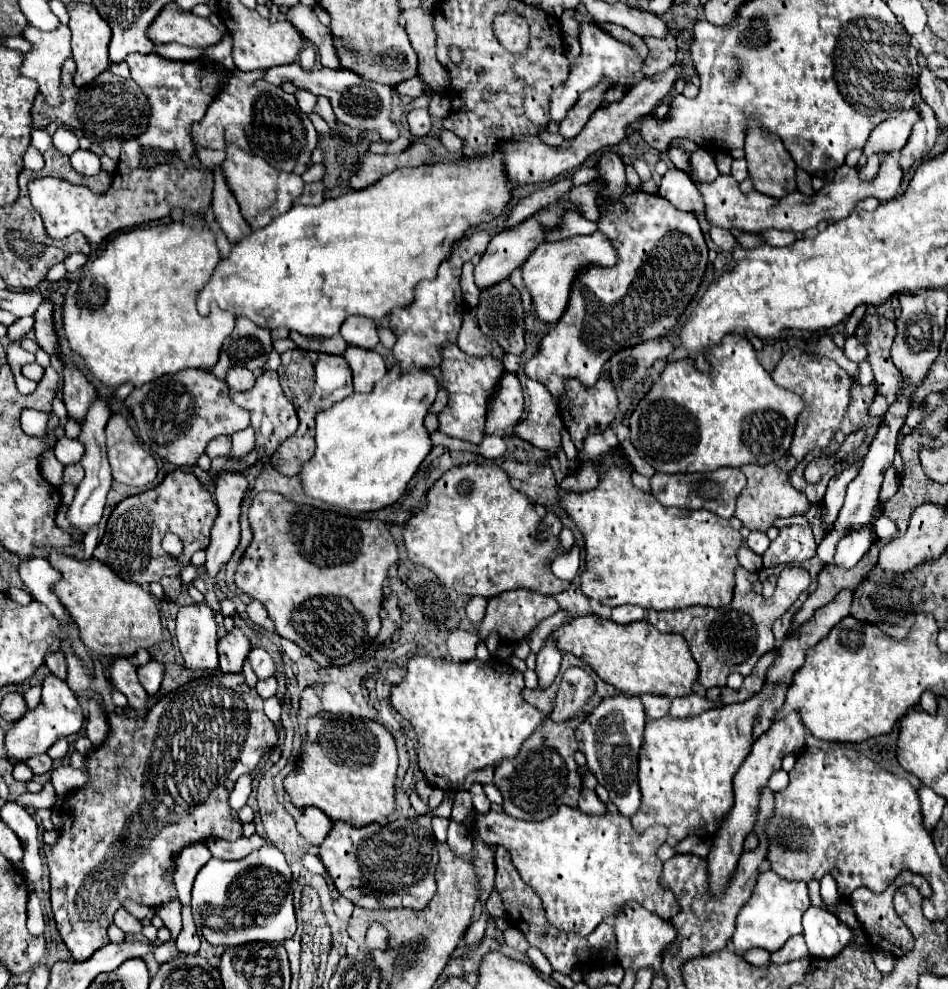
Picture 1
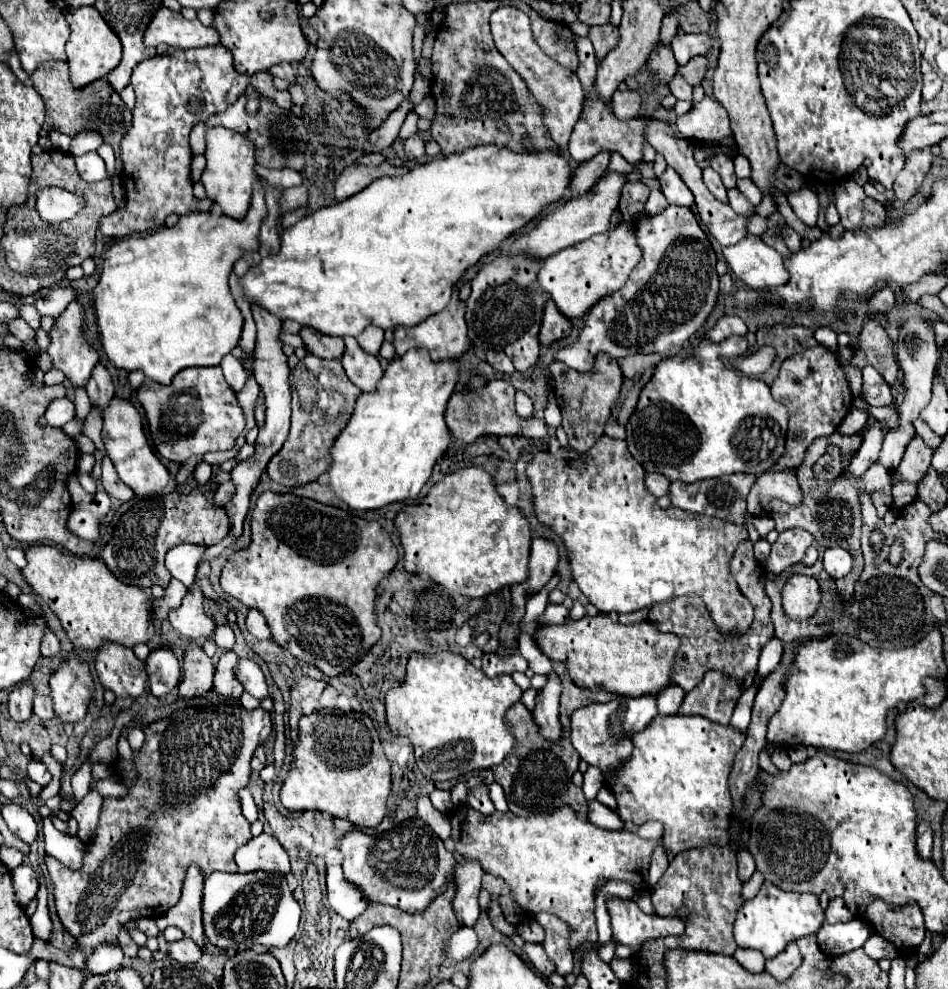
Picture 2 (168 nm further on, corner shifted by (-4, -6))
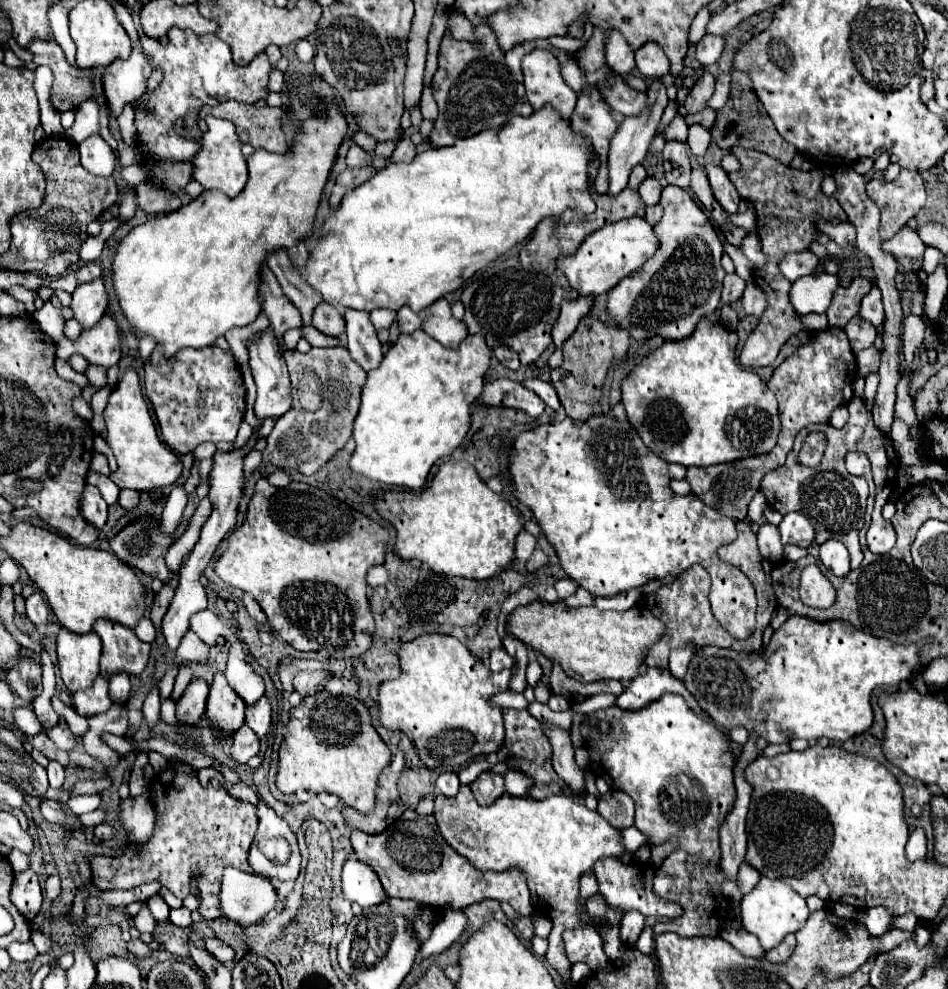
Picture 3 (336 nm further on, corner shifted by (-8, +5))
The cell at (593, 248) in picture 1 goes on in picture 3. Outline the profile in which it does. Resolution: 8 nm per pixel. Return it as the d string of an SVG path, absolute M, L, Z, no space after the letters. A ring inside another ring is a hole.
M624 218L614 224L606 224L604 228L590 234L578 248L576 256L566 256L558 260L558 268L566 274L570 286L578 290L580 296L598 296L612 290L624 276L630 276L646 260L650 260L658 246L660 240L656 240L654 228L644 218Z

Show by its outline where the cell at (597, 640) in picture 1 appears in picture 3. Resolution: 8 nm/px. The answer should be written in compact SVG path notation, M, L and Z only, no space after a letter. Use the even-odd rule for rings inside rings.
M536 600L510 612L508 632L512 632L512 636L516 636L534 652L546 656L548 660L556 660L568 676L580 682L606 678L622 682L640 674L640 664L644 664L646 648L660 640L664 624L644 606L634 606L626 612L602 612L596 606L568 608L564 600L554 604Z

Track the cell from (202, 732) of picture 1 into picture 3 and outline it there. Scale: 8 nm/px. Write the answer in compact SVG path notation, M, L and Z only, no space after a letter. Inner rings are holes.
M172 762L168 770L154 776L150 786L154 808L158 814L156 828L148 844L136 854L134 848L126 848L126 852L118 858L112 856L94 856L92 858L92 878L94 884L102 890L110 888L136 888L146 882L160 882L168 888L176 898L184 900L190 888L190 868L198 868L198 888L202 894L202 908L208 910L206 920L220 918L220 880L226 866L234 866L244 872L252 872L248 864L248 848L254 840L258 818L256 808L250 802L232 798L224 788L206 790L200 786L196 772L182 764Z

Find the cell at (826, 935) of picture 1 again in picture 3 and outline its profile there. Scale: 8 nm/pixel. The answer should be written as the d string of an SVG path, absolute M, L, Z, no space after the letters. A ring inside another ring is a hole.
M868 908L866 912L860 910L856 914L856 920L862 922L872 936L884 936L892 928L892 920L896 918L894 912L888 912L888 908Z

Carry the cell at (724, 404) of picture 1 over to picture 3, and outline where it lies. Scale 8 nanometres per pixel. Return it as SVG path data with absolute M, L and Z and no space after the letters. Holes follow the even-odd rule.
M702 318L692 336L676 342L664 342L642 358L640 364L622 380L622 404L630 424L636 428L644 444L666 462L688 466L712 466L738 458L770 452L776 446L780 432L778 402L766 382L754 372L744 370L736 362L738 336L720 322Z

